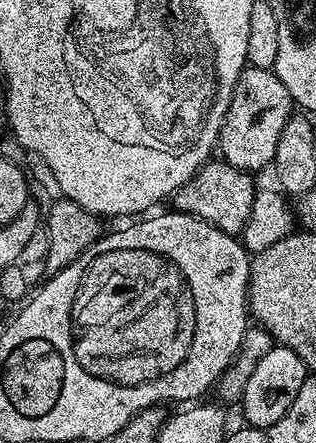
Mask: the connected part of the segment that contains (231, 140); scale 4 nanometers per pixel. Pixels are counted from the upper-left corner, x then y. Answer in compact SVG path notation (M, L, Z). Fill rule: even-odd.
M273 69L242 70L234 97L230 100L228 115L222 124L222 133L218 137L221 156L232 167L255 171L271 164L276 155L276 143L280 143L280 131L291 119L296 106L288 95L288 87L280 83Z

